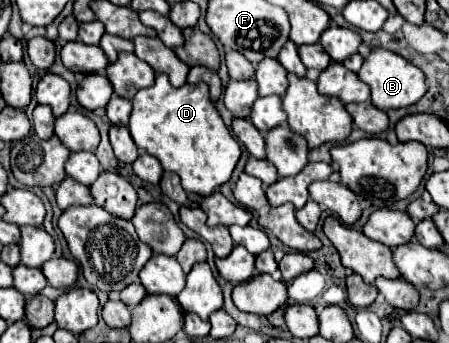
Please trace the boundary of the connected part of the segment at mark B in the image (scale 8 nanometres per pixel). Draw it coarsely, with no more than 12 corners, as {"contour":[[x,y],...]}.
{"contour":[[376,48],[358,76],[380,110],[412,106],[424,72]]}

